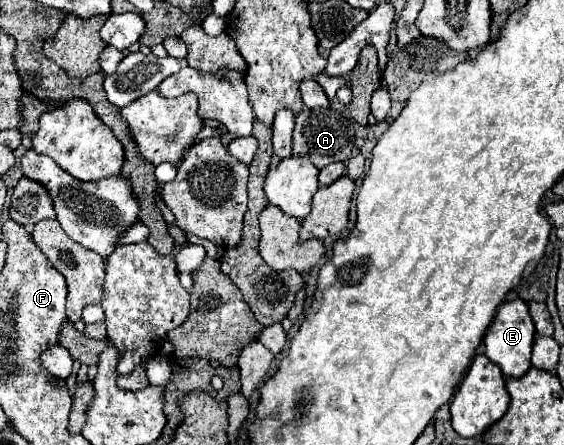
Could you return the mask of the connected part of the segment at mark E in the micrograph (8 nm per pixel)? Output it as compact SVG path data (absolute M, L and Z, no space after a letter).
M517 298L513 302L505 302L499 312L495 314L493 324L489 326L483 342L485 342L485 354L491 362L495 362L507 378L521 378L531 368L531 348L535 340L535 326L529 316L527 304Z

